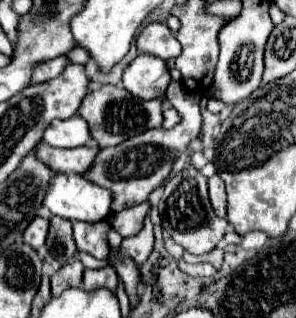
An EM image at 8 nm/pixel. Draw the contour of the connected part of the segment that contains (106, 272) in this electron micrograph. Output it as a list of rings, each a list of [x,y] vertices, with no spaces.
[[[101,267],[101,269],[85,269],[85,275],[83,277],[83,285],[87,289],[93,289],[93,287],[111,287],[111,291],[117,289],[117,273],[113,267]]]

